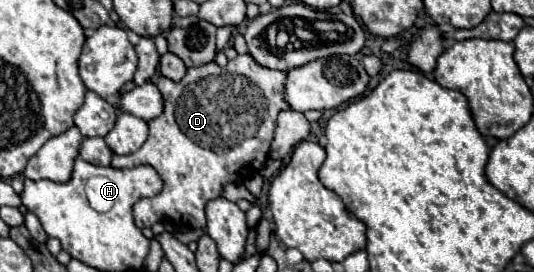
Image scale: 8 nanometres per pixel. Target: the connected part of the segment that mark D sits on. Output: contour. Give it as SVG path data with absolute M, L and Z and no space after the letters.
M239 54L237 58L229 60L225 68L217 66L215 62L199 68L189 68L181 82L157 76L155 84L165 98L163 114L149 122L149 138L135 154L115 154L111 160L113 168L135 168L141 164L153 166L163 180L163 190L159 194L155 194L153 198L141 198L133 206L135 226L151 228L155 222L169 222L185 228L203 228L207 202L219 198L225 184L245 182L245 178L265 166L277 128L277 116L283 110L291 110L291 106L285 102L285 80L287 70L265 68L257 64L251 54Z

